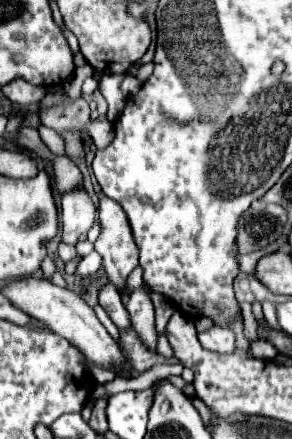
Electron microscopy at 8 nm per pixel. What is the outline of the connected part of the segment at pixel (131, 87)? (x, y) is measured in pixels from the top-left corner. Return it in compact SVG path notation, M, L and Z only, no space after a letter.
M126 76L124 80L122 80L122 84L120 84L120 88L122 88L122 94L124 96L134 96L134 92L138 92L138 88L142 86L142 82L138 80L138 78L134 78L134 76Z

